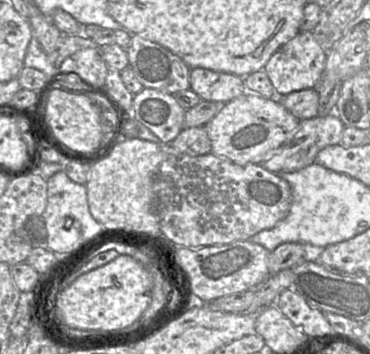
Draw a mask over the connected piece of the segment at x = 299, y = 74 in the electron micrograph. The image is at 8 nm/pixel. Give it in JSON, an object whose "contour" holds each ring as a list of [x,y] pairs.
{"contour":[[[311,31],[299,32],[282,45],[263,67],[275,89],[276,96],[282,98],[293,91],[314,88],[322,77],[326,64],[326,53]]]}

